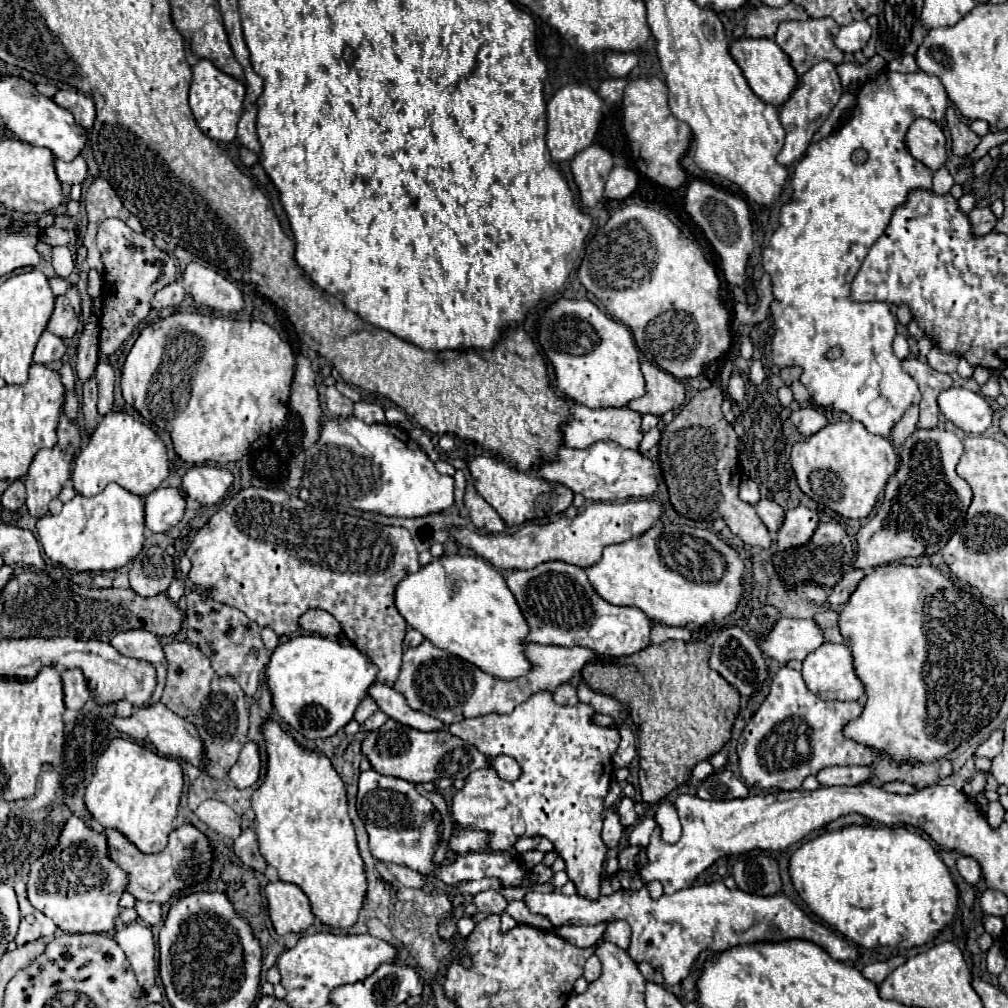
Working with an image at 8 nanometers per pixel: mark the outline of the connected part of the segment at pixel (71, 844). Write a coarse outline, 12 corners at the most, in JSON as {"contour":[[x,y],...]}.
{"contour":[[69,818],[27,900],[69,934],[115,928],[125,872]]}

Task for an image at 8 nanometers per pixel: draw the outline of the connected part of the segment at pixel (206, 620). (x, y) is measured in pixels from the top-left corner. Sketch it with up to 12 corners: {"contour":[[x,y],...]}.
{"contour":[[187,596],[187,638],[253,698],[269,650],[243,612]]}

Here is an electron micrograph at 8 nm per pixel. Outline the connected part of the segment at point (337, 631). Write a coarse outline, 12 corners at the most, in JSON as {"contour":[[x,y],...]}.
{"contour":[[325,610],[305,612],[299,624],[309,634],[339,638],[341,624]]}

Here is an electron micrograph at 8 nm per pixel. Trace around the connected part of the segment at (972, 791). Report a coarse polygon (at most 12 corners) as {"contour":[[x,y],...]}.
{"contour":[[977,772],[963,792],[975,798],[985,790],[985,772]]}

